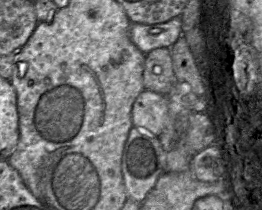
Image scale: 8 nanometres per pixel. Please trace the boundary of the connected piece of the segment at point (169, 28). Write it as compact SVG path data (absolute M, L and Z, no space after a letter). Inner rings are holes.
M176 16L164 23L130 25L132 42L144 53L148 54L156 48L171 47L182 35L182 21Z

